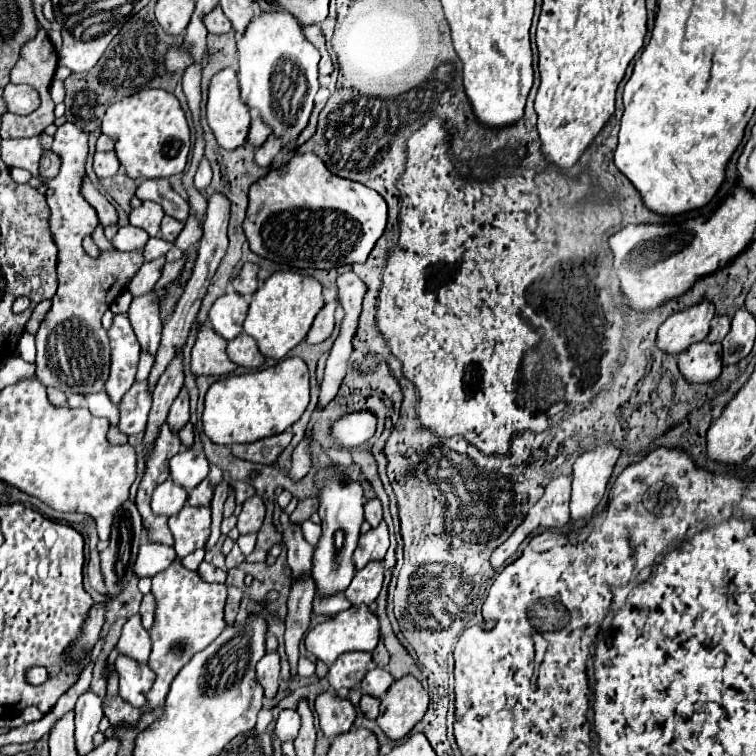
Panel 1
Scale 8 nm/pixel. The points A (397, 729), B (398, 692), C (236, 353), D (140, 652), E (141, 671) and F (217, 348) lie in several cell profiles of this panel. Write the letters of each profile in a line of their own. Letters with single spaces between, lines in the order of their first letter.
A B
C
D
E
F

